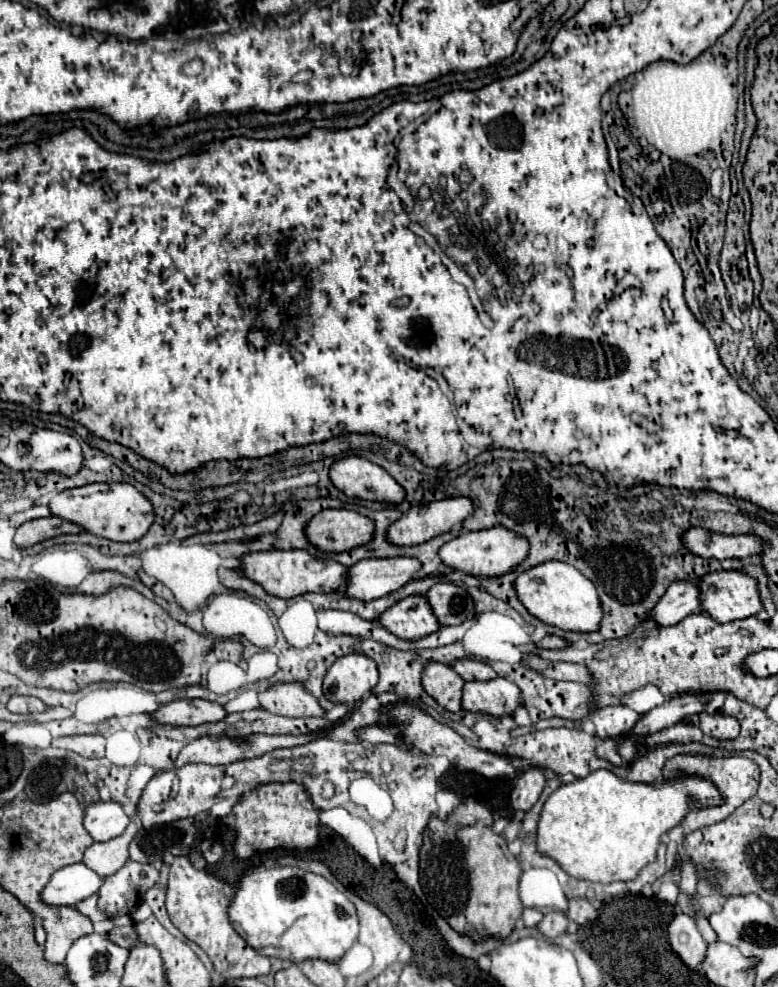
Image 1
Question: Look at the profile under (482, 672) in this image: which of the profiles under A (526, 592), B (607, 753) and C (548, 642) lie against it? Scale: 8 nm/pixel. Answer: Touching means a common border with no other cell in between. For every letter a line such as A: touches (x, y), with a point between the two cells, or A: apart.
A: apart
B: apart
C: apart

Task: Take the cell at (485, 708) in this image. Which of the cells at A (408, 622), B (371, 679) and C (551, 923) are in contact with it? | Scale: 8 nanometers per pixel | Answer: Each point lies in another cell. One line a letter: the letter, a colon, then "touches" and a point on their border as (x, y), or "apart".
A: apart
B: apart
C: apart

